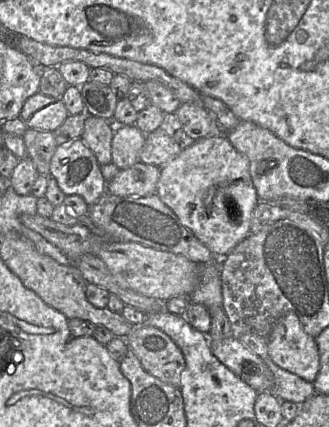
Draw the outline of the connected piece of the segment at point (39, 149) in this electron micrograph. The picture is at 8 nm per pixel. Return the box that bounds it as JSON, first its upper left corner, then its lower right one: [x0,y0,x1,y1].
[22,128,57,176]

